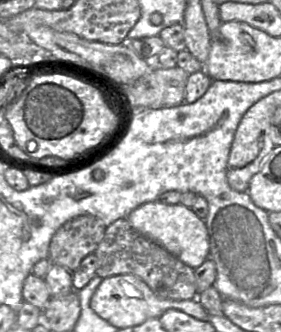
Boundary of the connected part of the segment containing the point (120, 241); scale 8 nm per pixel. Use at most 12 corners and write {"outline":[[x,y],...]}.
{"outline":[[107,226],[96,275],[134,275],[161,299],[197,298],[194,269],[137,232]]}

